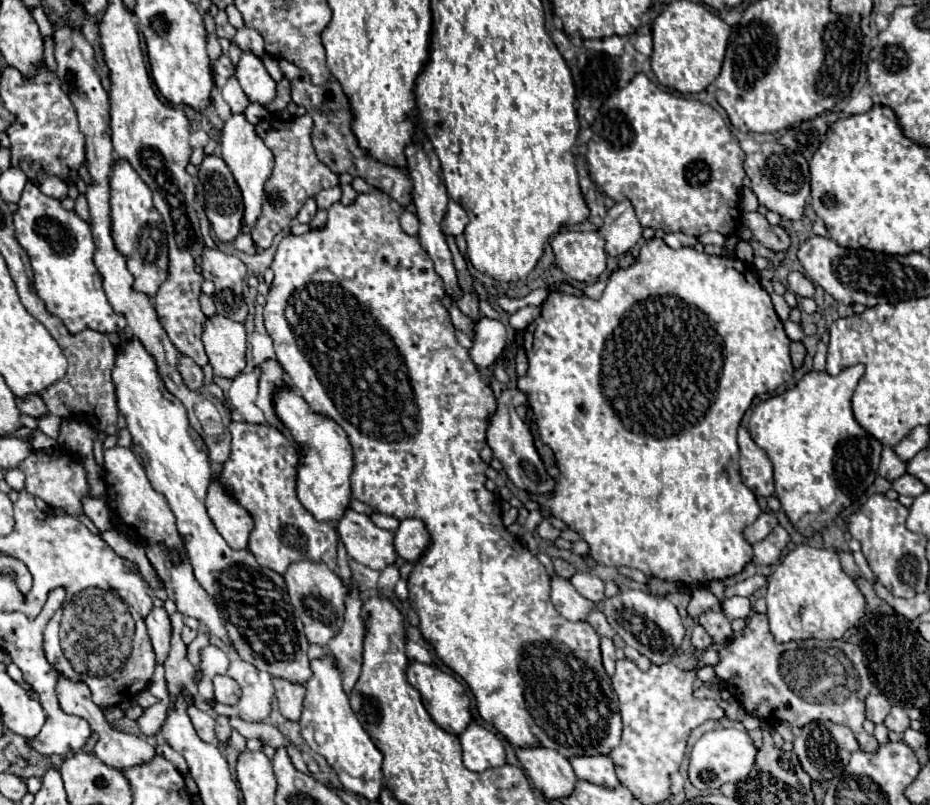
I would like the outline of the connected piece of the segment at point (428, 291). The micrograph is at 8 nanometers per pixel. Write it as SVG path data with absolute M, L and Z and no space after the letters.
M372 190L366 194L358 194L356 200L350 204L336 202L328 210L326 228L310 230L304 236L288 234L282 238L272 262L274 282L264 306L264 326L274 340L276 358L282 364L288 382L306 398L312 410L330 416L346 430L354 450L354 470L350 476L352 496L368 504L374 512L394 518L418 518L426 524L432 536L432 546L416 562L414 572L408 578L410 598L414 598L416 602L422 636L428 638L428 642L434 646L438 658L448 668L452 668L466 684L470 684L480 716L494 724L496 730L500 730L512 746L548 746L558 750L566 758L610 754L610 750L616 748L620 742L622 718L618 710L618 696L612 688L612 678L602 666L600 636L588 622L570 622L556 612L550 602L550 578L546 574L546 568L518 538L514 538L504 528L500 498L484 486L484 470L488 464L480 458L480 450L486 444L486 418L494 414L496 398L492 394L492 388L482 380L480 366L474 366L470 350L460 346L456 338L456 328L452 326L450 312L442 302L446 294L438 274L434 272L430 256L422 250L418 236L406 234L400 226L400 216L404 214L404 210L404 206L394 202L394 198L390 198L388 194L382 194L382 190Z

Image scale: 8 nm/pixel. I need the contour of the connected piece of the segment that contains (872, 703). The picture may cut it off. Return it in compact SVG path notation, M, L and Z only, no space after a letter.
M868 694L864 704L866 704L866 718L870 718L874 724L884 722L886 714L890 712L890 704L882 694Z

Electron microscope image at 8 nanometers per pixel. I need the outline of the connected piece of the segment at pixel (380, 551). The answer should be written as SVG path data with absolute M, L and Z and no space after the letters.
M350 508L340 518L338 532L348 550L348 556L356 562L372 570L384 570L396 562L394 536L388 530L380 530L370 520L370 516L358 514Z

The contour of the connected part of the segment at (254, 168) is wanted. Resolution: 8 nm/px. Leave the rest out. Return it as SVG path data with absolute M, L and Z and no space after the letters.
M244 112L232 114L226 124L224 124L224 134L222 134L222 160L228 164L230 172L234 174L240 190L242 190L242 198L244 198L244 224L252 226L260 214L260 204L264 198L264 182L268 180L272 168L274 168L274 156L270 152L270 148L262 142L262 138L256 132L256 126L252 122L248 122Z

